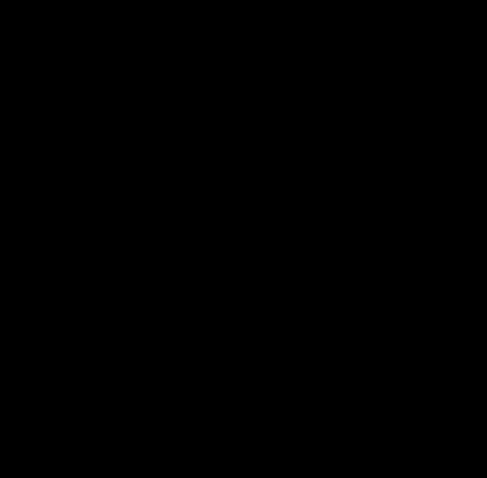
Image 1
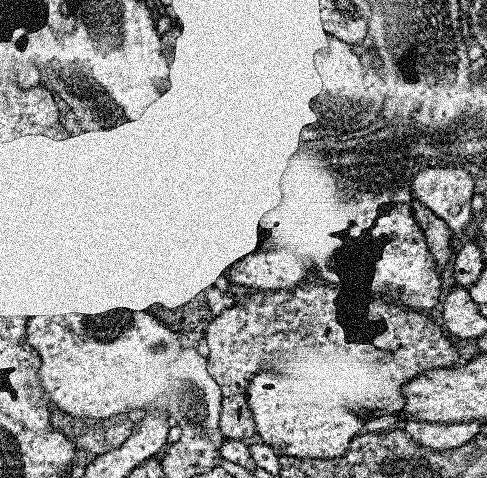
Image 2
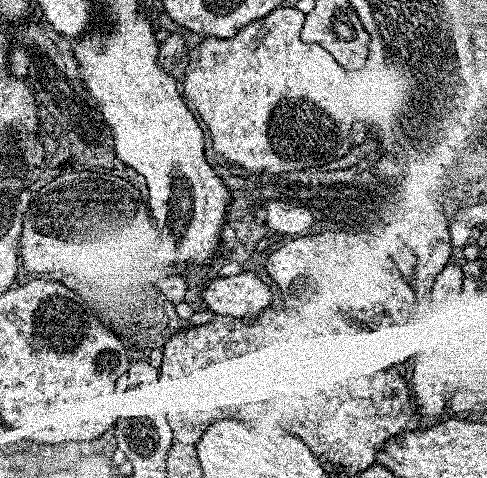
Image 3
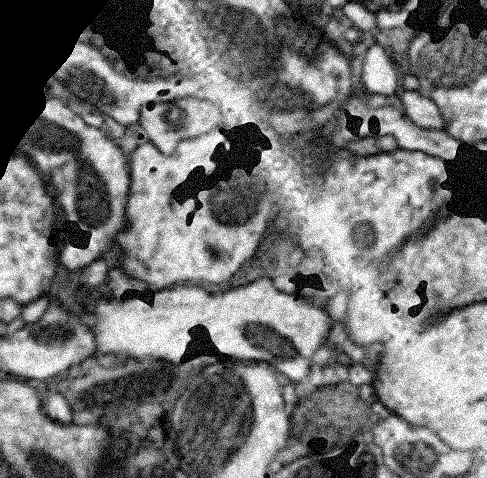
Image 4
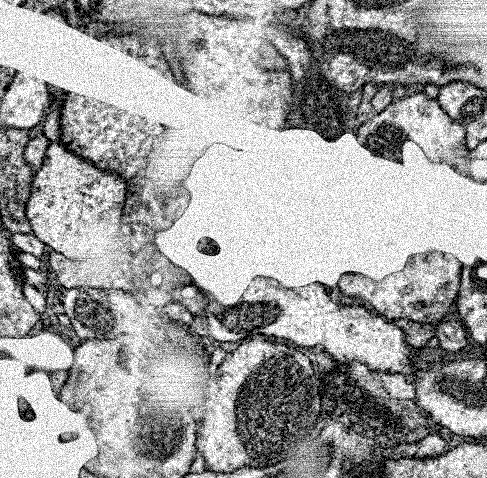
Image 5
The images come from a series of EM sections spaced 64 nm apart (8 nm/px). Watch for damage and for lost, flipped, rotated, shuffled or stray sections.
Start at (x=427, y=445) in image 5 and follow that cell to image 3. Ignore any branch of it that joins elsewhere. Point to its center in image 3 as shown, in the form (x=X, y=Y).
(x=20, y=58)

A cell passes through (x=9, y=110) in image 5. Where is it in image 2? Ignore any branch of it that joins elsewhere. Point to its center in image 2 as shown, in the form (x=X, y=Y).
(x=438, y=437)

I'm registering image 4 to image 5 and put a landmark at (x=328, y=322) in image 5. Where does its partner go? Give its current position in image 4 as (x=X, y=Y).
(x=208, y=320)

